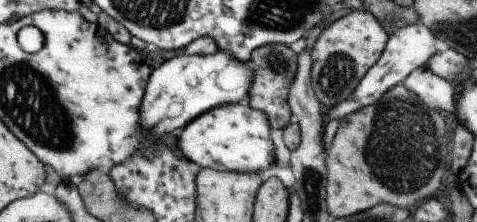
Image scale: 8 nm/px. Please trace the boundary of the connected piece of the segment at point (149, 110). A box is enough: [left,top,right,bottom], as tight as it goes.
[139,50,254,141]

